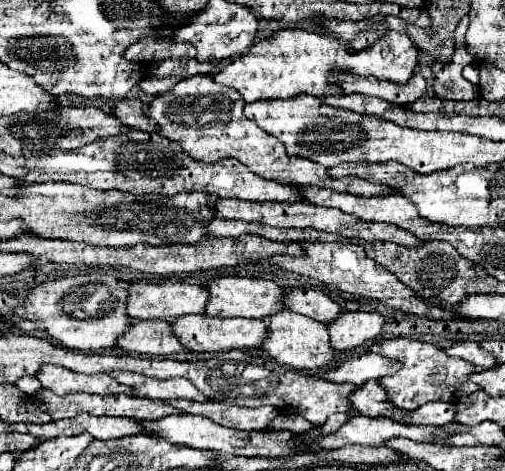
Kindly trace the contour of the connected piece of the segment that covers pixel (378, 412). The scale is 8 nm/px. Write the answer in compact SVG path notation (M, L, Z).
M378 379L368 381L362 387L358 387L358 391L350 395L350 401L354 409L366 417L388 417L388 413L398 411L398 407L392 405L386 389L382 389Z

